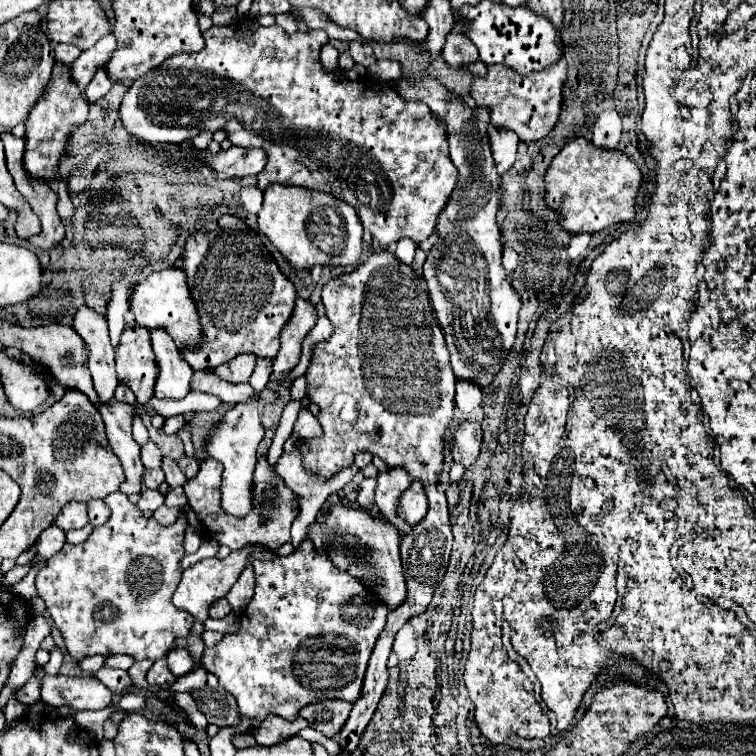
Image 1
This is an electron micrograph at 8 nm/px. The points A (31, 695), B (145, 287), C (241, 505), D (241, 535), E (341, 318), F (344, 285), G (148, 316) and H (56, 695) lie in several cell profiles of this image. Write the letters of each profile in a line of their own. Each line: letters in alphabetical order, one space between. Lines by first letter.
A
B G
C
D
E F
H

